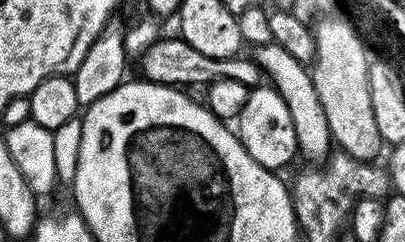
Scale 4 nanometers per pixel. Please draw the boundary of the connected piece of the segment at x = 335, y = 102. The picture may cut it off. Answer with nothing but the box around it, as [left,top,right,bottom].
[311,17,383,161]

